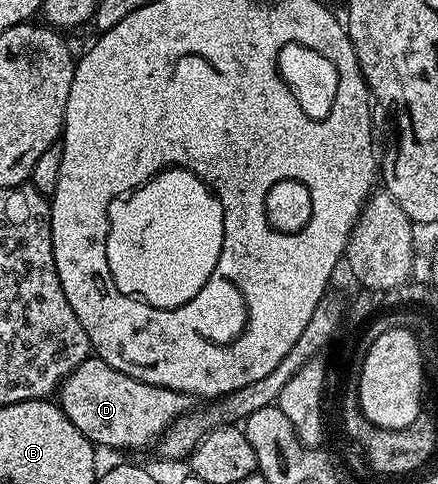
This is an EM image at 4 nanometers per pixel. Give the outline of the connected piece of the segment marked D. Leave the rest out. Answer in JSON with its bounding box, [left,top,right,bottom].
[59,359,195,451]

